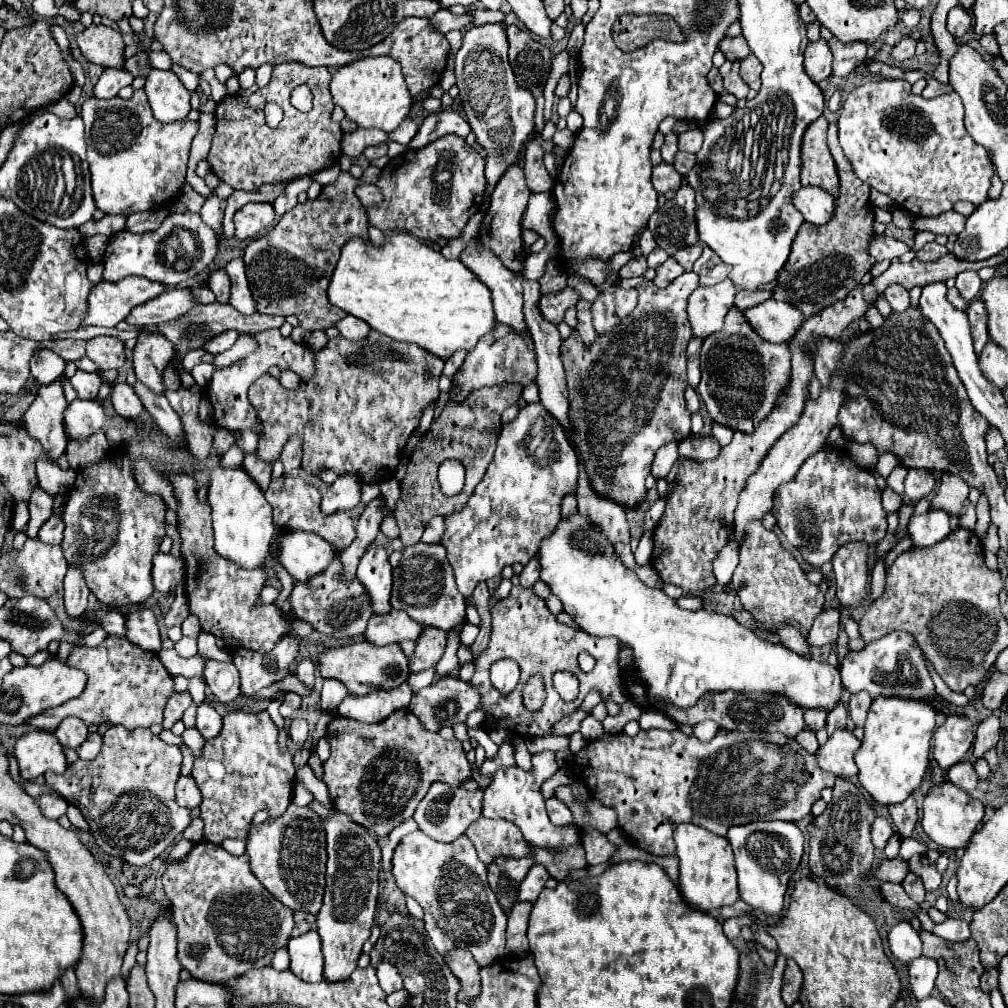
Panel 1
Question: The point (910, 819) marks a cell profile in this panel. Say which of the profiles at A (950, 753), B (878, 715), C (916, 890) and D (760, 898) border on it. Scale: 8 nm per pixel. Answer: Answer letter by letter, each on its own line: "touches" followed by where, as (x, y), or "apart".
A: apart
B: touches (902, 801)
C: apart
D: apart

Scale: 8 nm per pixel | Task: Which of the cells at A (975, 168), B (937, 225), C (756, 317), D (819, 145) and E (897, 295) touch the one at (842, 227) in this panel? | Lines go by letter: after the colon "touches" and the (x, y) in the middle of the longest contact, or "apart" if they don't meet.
A: touches (848, 161)
B: apart
C: touches (790, 304)
D: touches (833, 161)
E: apart

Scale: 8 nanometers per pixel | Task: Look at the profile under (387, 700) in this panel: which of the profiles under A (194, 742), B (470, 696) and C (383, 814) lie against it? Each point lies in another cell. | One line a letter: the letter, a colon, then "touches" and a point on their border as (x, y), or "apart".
A: apart
B: touches (410, 699)
C: touches (367, 722)

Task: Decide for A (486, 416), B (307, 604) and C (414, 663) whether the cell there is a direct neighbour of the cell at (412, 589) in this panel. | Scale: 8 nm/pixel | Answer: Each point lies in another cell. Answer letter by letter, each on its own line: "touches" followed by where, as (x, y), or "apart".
A: touches (413, 544)
B: apart
C: touches (436, 627)

